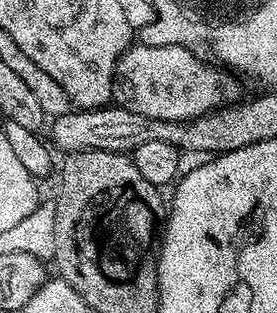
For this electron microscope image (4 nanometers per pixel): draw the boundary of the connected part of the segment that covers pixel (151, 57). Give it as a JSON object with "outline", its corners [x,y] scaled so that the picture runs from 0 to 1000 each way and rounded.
{"outline":[[[491,137],[444,169],[415,214],[401,291],[412,329],[523,377],[581,383],[697,383],[773,358],[809,329],[819,268],[787,230],[794,220],[773,201],[744,204],[718,179],[729,176],[650,141],[538,147]]]}

